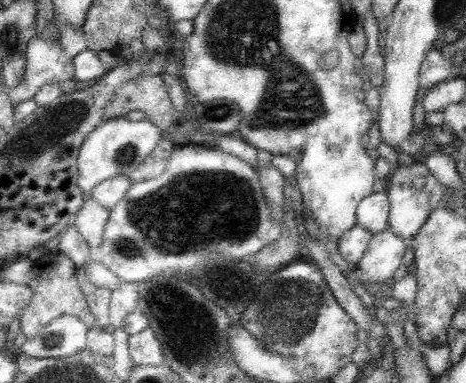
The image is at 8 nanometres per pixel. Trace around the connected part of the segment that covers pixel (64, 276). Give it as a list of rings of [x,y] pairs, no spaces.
[[[59,250],[46,251],[34,261],[36,276],[32,277],[28,286],[31,288],[32,297],[29,304],[18,314],[20,318],[20,329],[26,339],[31,339],[39,333],[52,319],[60,315],[71,315],[79,318],[89,329],[96,327],[95,318],[87,304],[77,282],[77,267],[75,262]]]

